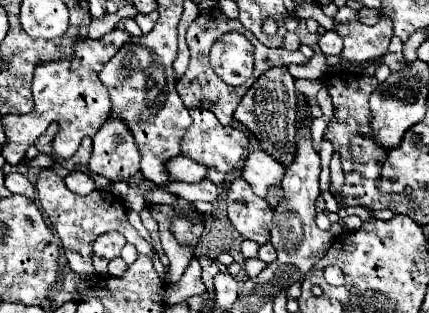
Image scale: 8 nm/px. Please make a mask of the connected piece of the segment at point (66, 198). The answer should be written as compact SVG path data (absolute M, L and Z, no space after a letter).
M47 168L39 172L39 180L37 180L35 188L37 188L37 196L39 196L39 202L41 202L45 216L49 218L57 236L61 238L65 256L69 260L69 268L81 280L91 280L91 278L97 276L95 268L93 268L93 242L99 234L105 234L105 232L111 232L111 230L121 232L129 240L129 244L133 244L137 248L139 254L145 254L145 256L153 254L151 244L145 242L139 236L139 232L129 224L125 200L121 196L115 196L107 190L93 190L87 196L79 196L65 186L61 176L57 176L53 170L47 170Z

